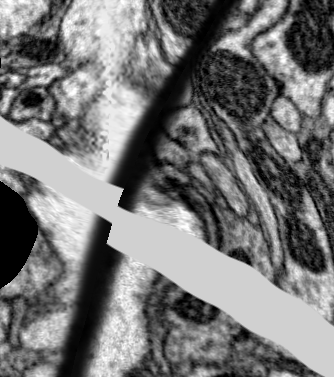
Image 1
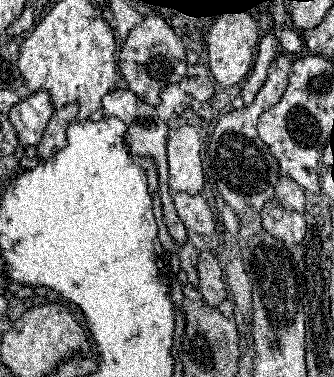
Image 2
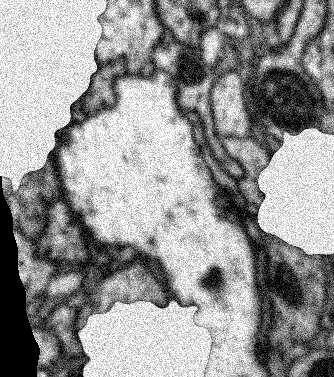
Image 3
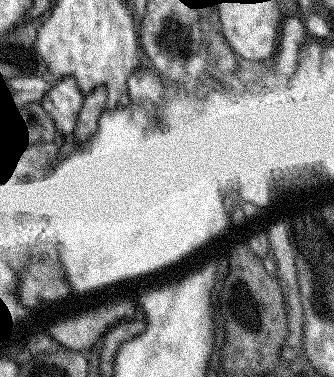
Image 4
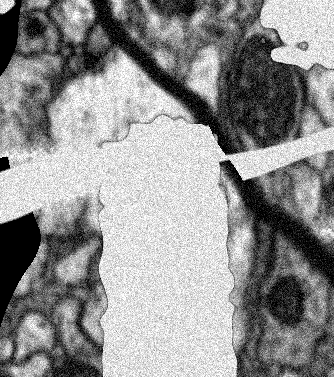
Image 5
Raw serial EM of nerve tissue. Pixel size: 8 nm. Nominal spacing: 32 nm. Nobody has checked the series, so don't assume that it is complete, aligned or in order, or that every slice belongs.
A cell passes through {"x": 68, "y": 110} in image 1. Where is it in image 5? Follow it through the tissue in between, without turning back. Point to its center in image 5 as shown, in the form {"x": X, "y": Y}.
{"x": 76, "y": 15}

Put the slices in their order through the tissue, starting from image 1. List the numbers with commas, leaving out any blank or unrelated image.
1, 5, 4, 2, 3

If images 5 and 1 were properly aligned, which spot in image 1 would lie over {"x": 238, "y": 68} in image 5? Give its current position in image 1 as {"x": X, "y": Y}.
{"x": 206, "y": 68}

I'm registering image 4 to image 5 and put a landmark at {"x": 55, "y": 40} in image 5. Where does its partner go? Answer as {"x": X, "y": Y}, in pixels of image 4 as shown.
{"x": 51, "y": 131}

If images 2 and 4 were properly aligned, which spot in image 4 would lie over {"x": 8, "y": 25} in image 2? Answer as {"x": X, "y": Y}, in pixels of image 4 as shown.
{"x": 25, "y": 9}

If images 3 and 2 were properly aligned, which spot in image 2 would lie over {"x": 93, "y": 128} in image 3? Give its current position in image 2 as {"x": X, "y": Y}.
{"x": 42, "y": 173}

